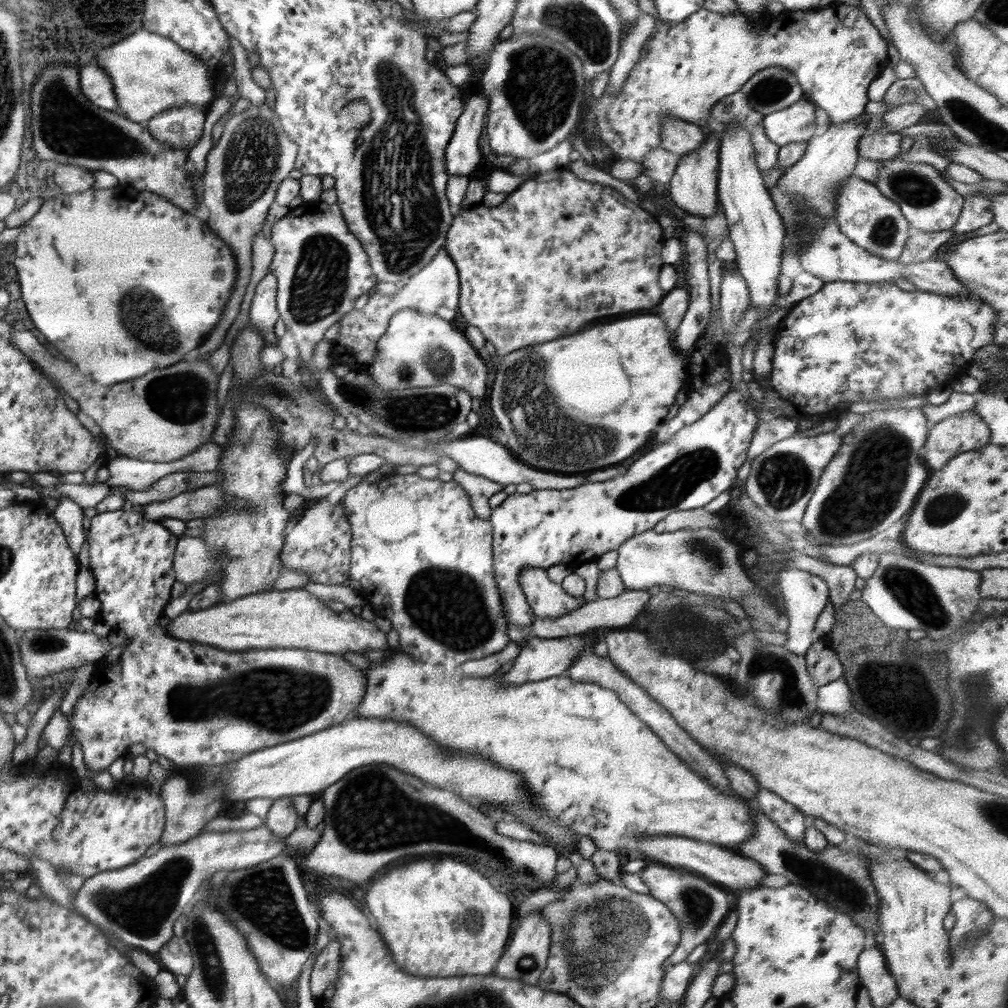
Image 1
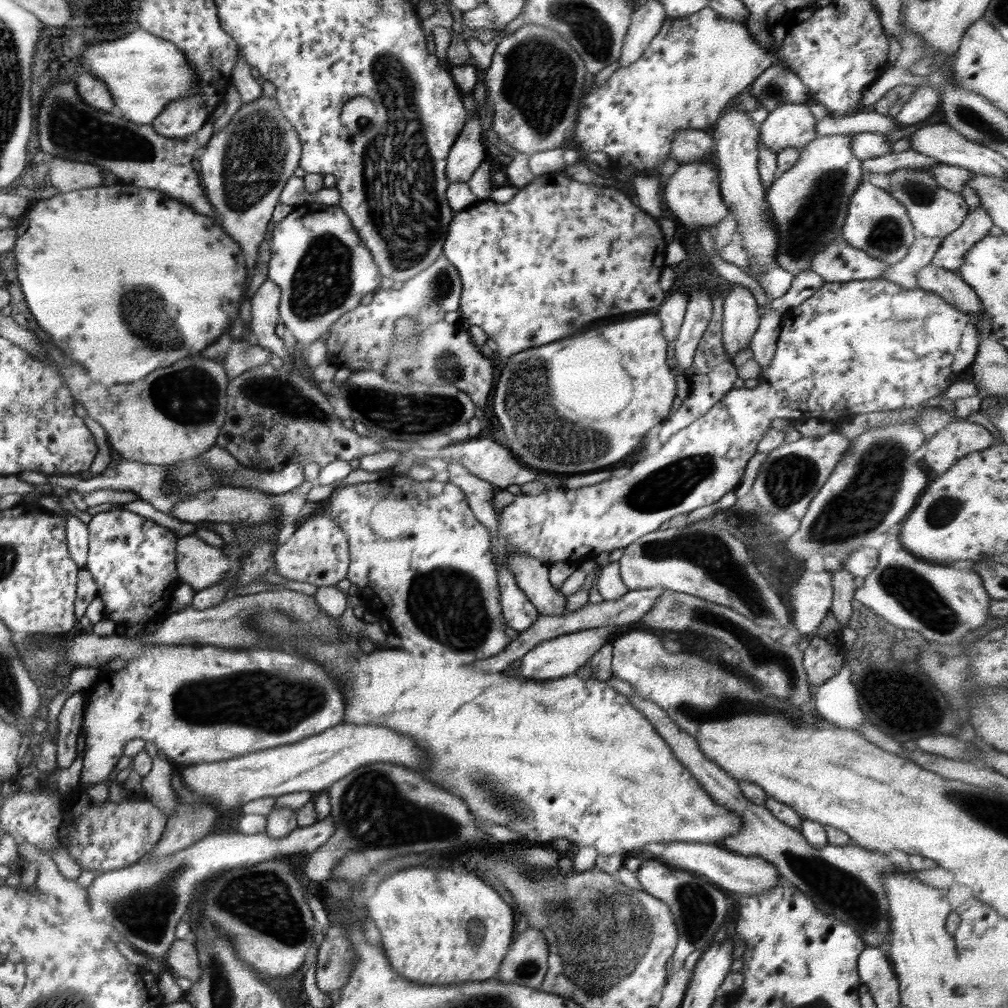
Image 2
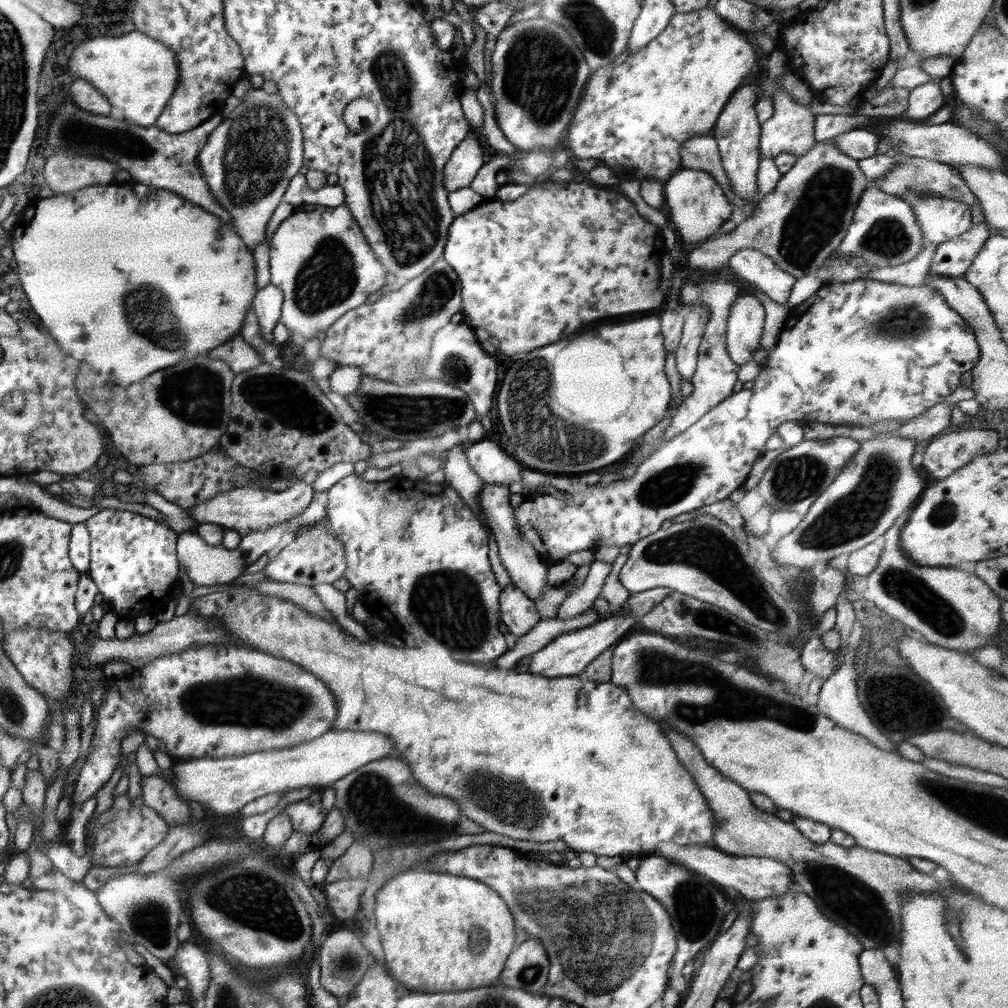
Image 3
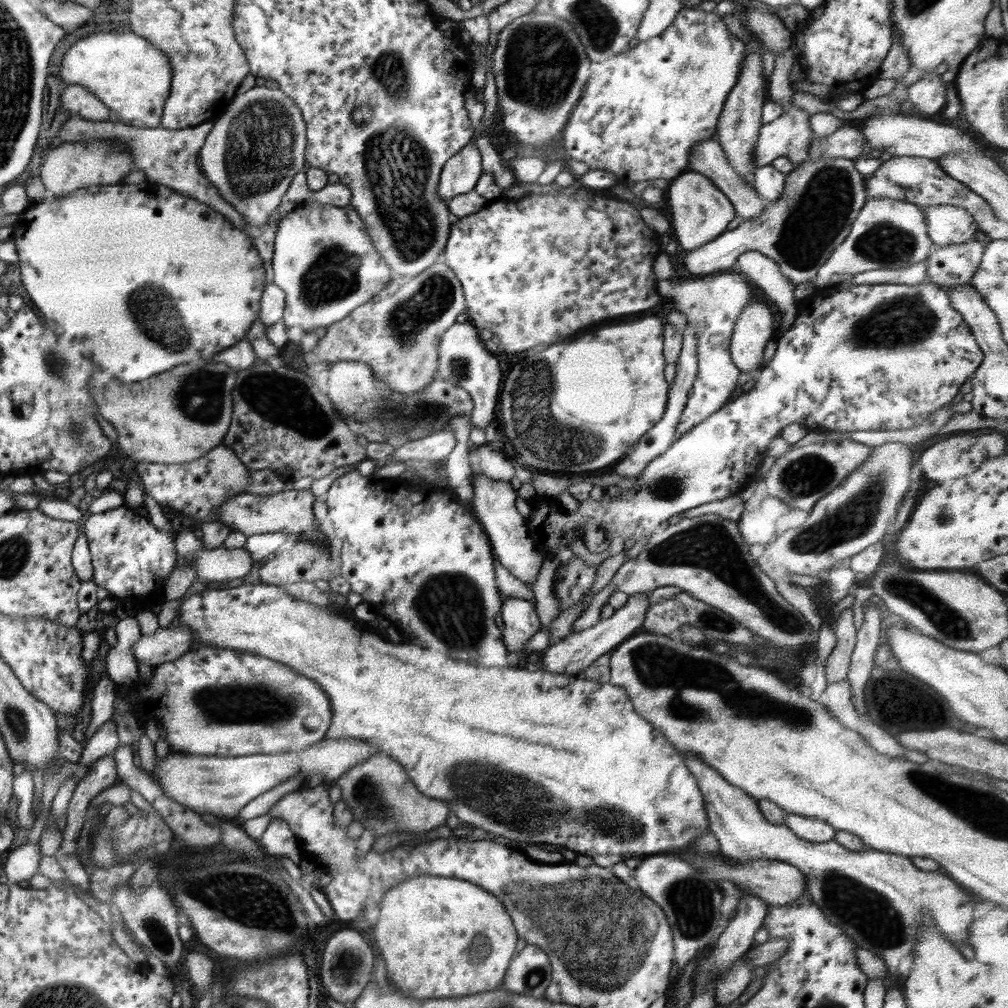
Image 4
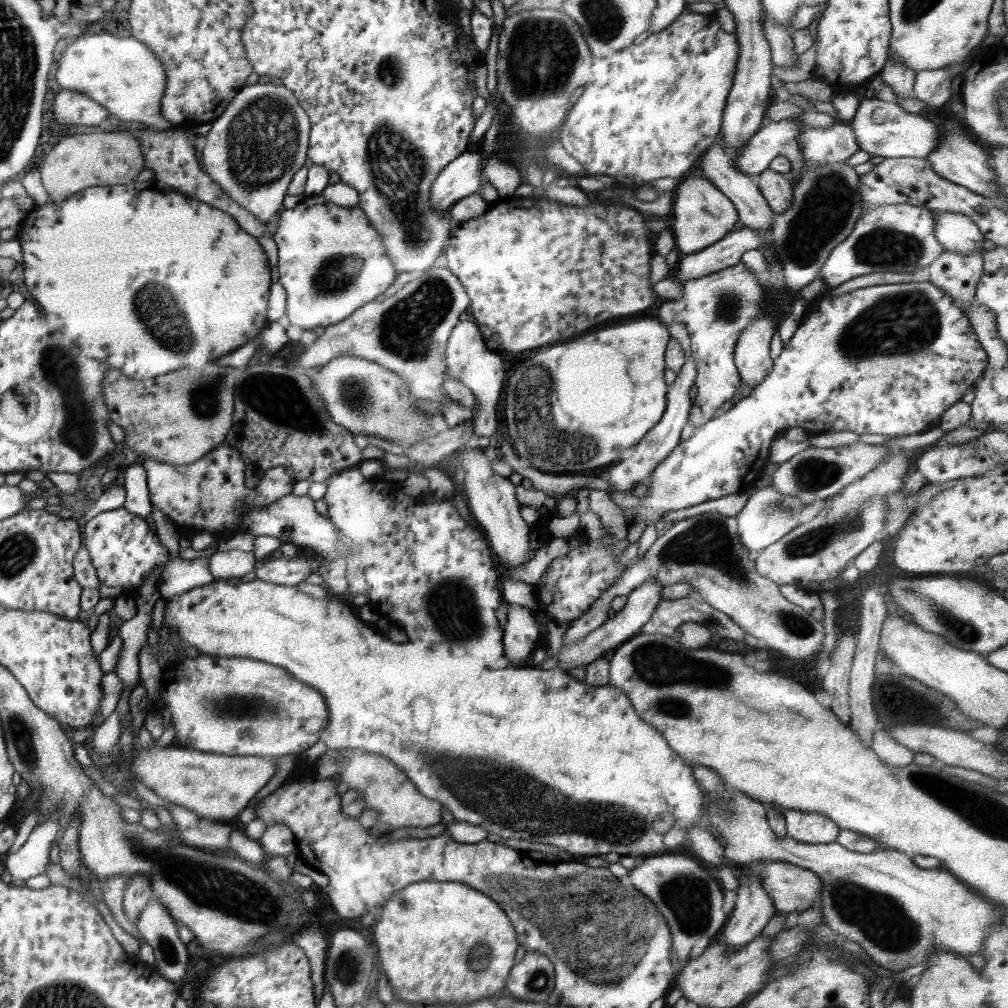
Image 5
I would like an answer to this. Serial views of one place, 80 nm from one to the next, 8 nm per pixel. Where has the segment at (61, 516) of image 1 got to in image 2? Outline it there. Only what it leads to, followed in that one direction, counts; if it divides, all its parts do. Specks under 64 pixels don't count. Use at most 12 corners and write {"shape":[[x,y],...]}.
{"shape":[[64,511],[66,544],[79,569],[89,551],[87,524],[74,512]]}

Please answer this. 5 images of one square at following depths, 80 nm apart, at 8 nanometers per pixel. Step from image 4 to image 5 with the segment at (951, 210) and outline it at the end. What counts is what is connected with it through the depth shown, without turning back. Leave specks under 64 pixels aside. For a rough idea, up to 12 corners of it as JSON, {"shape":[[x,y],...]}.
{"shape":[[934,210],[935,235],[948,252],[980,254],[989,246],[959,212]]}

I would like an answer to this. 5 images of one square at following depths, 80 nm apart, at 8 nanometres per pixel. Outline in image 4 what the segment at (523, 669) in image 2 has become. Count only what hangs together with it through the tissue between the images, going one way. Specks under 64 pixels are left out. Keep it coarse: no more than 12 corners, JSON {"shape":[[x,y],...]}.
{"shape":[[631,594],[592,628],[540,655],[541,669],[581,675],[641,631],[649,594]]}

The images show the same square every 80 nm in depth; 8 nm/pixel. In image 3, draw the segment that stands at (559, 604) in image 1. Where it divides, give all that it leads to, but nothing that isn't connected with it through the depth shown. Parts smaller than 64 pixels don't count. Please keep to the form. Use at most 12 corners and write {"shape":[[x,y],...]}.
{"shape":[[484,483],[480,507],[521,594],[543,595],[549,564],[521,535],[506,485]]}

